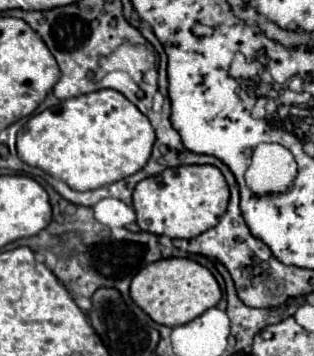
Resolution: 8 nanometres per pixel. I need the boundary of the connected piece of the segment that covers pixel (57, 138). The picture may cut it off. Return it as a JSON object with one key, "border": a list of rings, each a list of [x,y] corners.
{"border":[[[96,90],[62,100],[58,106],[52,106],[36,116],[32,116],[17,135],[17,153],[28,166],[36,166],[46,174],[64,180],[72,190],[86,192],[100,186],[114,184],[122,178],[132,176],[142,170],[150,158],[154,144],[154,128],[150,120],[120,92],[116,90]]]}

